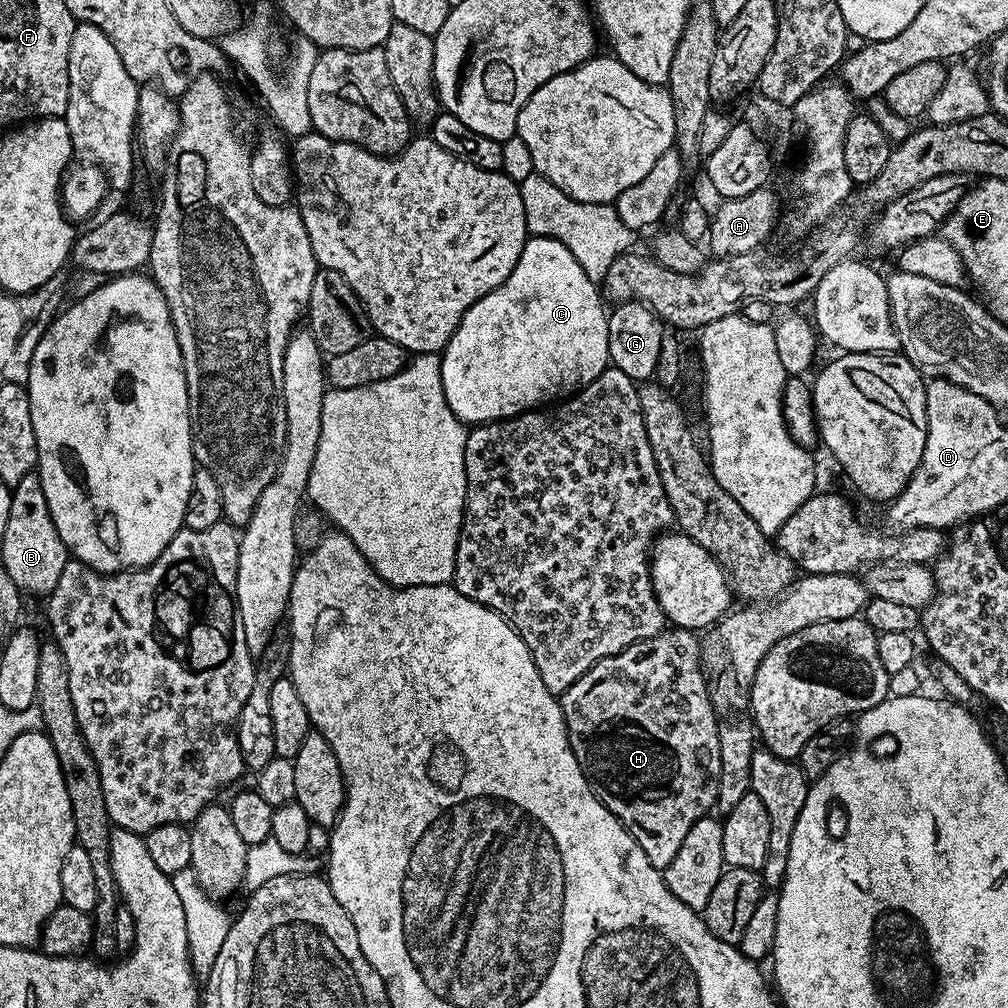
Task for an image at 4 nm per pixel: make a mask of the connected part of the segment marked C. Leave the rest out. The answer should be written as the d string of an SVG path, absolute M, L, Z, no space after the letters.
M529 236L514 270L510 270L510 278L506 278L506 282L502 282L502 286L490 290L490 294L478 298L478 302L474 302L474 306L470 306L470 310L466 310L466 314L462 314L462 322L458 322L454 334L448 340L448 345L439 353L442 390L450 410L466 426L491 424L494 420L508 420L511 416L521 416L523 412L543 409L553 402L560 402L571 397L581 388L594 383L610 364L608 358L609 309L604 308L604 304L606 305L606 300L597 281L586 278L586 270L582 270L582 266L578 266L578 258L574 258L574 254L570 254L570 250L566 250L566 246L562 246L562 242L558 242L554 238Z

